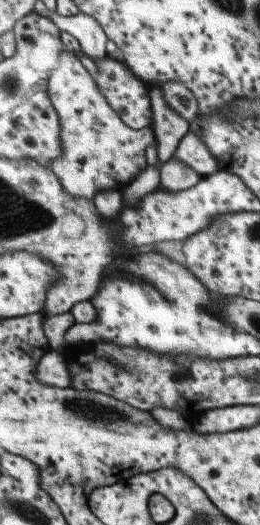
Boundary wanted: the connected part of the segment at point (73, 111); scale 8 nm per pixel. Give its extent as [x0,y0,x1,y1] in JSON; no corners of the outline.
[48,50,156,199]

